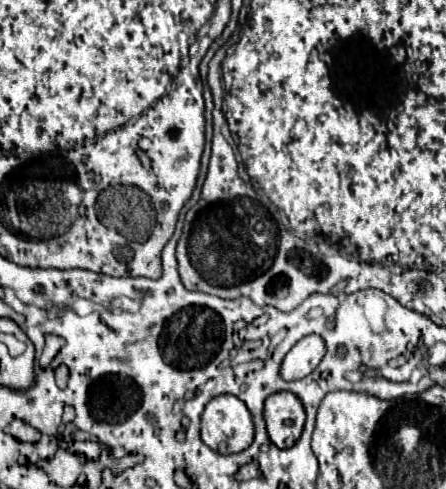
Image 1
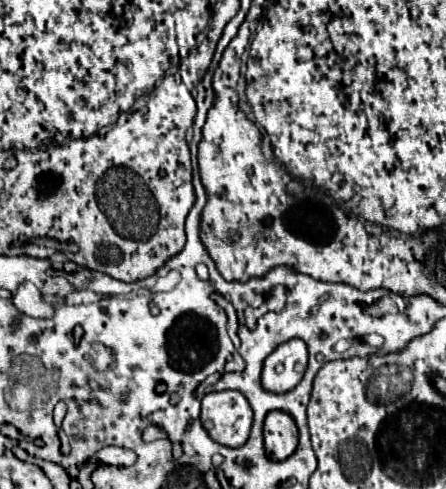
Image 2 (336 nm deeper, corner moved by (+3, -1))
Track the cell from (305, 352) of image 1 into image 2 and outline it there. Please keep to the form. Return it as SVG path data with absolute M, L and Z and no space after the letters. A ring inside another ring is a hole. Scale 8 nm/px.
M290 339L278 345L264 361L262 387L272 393L294 389L308 365L308 347L302 339Z

